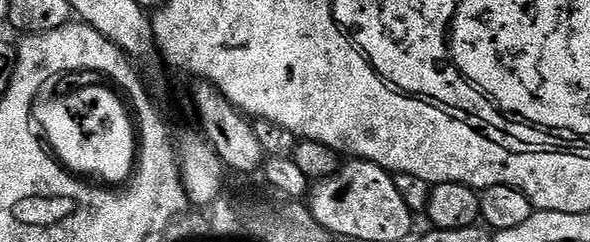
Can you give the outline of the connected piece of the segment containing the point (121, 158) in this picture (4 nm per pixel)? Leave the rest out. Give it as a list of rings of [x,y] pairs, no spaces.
[[[105,87],[85,88],[81,93],[81,109],[78,107],[75,100],[63,97],[39,101],[32,108],[32,118],[56,158],[68,170],[91,173],[113,185],[124,184],[132,176],[137,157],[132,116],[130,119],[122,101]]]

